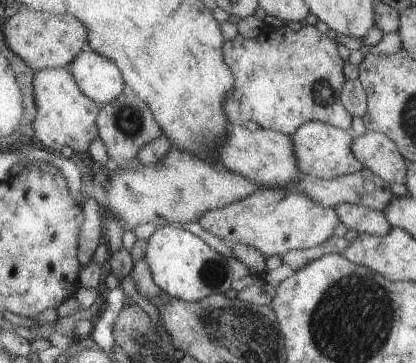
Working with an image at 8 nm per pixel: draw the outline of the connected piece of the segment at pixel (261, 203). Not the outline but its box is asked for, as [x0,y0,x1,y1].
[199,188,341,257]

